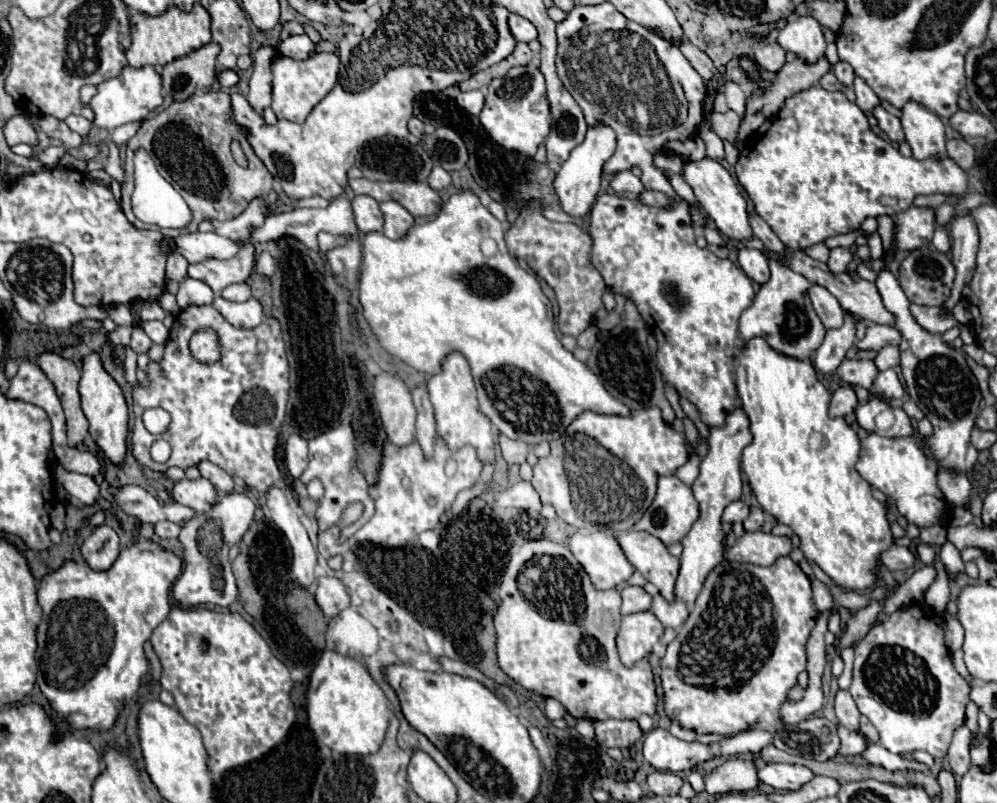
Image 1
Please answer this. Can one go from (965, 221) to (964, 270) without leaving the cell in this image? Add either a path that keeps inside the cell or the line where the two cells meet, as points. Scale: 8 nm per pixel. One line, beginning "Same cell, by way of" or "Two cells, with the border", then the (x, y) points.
Same cell, by way of (967, 261)

